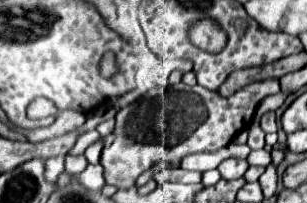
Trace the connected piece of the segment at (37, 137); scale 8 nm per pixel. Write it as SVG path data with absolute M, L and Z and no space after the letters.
M59 111L53 125L43 127L43 129L31 129L31 131L19 129L19 131L25 133L29 141L37 143L37 141L45 141L45 139L51 139L51 137L69 133L73 129L79 129L83 123L85 123L85 115L83 113L79 113L79 111Z

